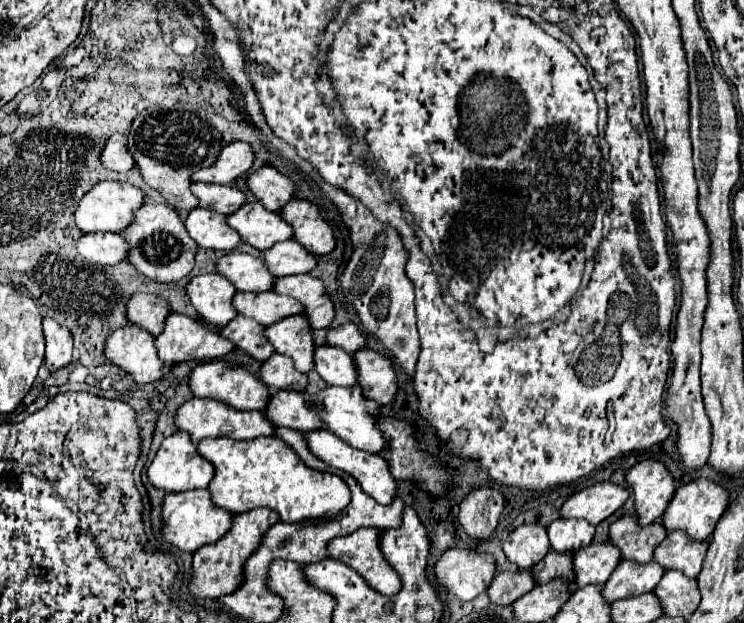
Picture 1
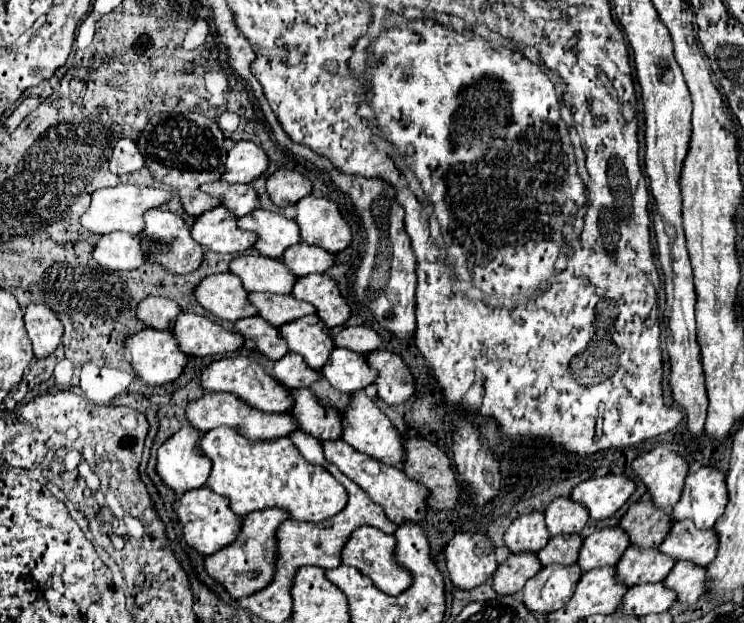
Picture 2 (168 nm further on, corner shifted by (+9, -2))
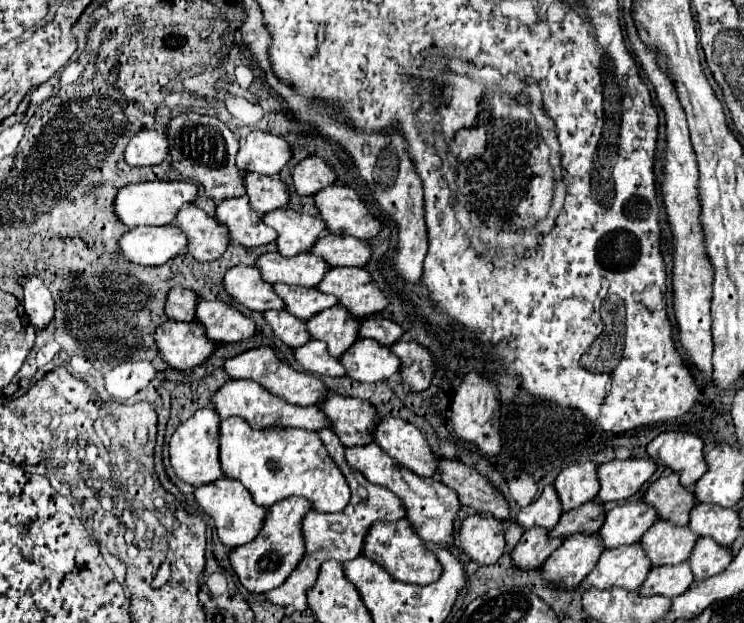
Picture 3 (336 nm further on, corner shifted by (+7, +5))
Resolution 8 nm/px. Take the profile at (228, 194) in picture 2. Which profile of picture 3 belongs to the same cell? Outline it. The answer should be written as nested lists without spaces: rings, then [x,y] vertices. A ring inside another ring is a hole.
[[[246,174],[244,188],[250,196],[250,206],[258,214],[266,214],[270,210],[282,208],[288,202],[288,188],[280,182],[278,176],[262,176],[262,174]]]

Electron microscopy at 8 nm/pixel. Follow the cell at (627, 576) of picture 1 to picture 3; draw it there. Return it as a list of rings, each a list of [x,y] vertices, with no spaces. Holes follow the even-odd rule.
[[[656,522],[646,530],[638,544],[650,558],[652,566],[674,566],[686,560],[694,540],[698,540],[698,536],[694,536],[686,526],[674,528],[670,522]]]

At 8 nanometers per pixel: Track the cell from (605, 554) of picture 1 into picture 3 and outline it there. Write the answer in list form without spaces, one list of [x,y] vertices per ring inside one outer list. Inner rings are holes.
[[[642,500],[622,504],[606,514],[606,520],[598,532],[604,548],[630,546],[642,538],[642,534],[656,522],[656,512]]]

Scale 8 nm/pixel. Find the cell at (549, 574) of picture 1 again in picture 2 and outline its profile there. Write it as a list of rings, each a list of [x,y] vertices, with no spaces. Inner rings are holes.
[[[556,535],[548,541],[544,549],[538,551],[538,559],[542,561],[542,565],[550,563],[570,565],[576,563],[580,547],[582,547],[582,535]]]

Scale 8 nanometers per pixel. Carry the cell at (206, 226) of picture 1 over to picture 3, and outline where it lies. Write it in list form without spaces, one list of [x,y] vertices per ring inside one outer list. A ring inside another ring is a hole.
[[[248,196],[222,200],[222,202],[216,206],[216,222],[228,230],[230,242],[242,244],[242,246],[262,246],[262,244],[274,242],[276,236],[278,236],[270,226],[266,226],[266,224],[262,222],[262,216],[256,214],[256,212],[250,208]]]

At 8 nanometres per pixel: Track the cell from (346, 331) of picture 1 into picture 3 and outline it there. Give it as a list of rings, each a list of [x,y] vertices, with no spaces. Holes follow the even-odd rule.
[[[366,318],[360,322],[360,338],[372,338],[382,346],[392,346],[400,336],[402,328],[386,318]]]

